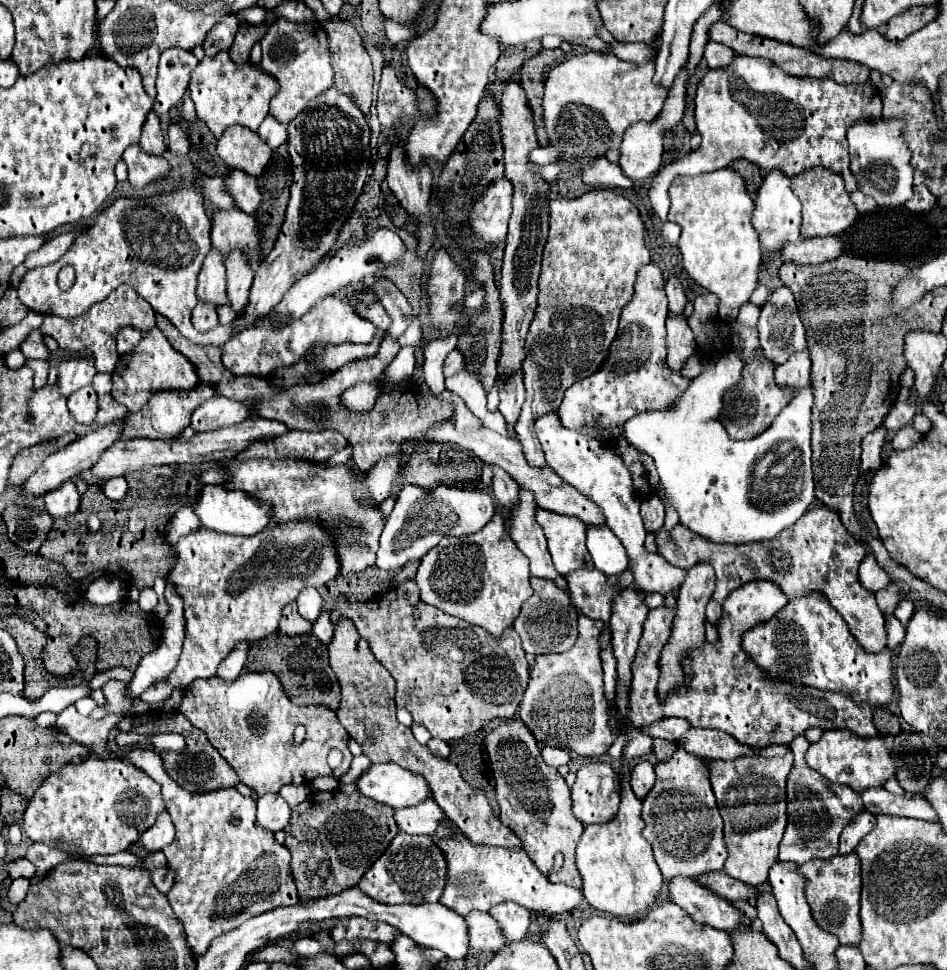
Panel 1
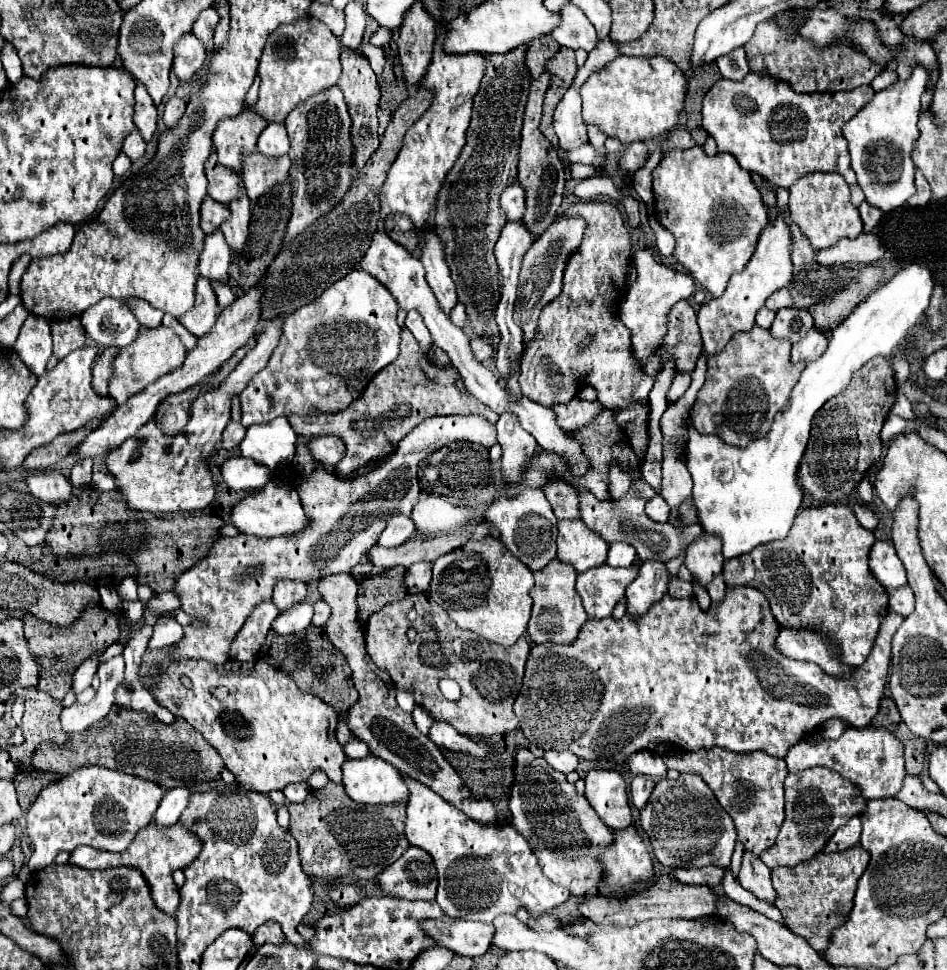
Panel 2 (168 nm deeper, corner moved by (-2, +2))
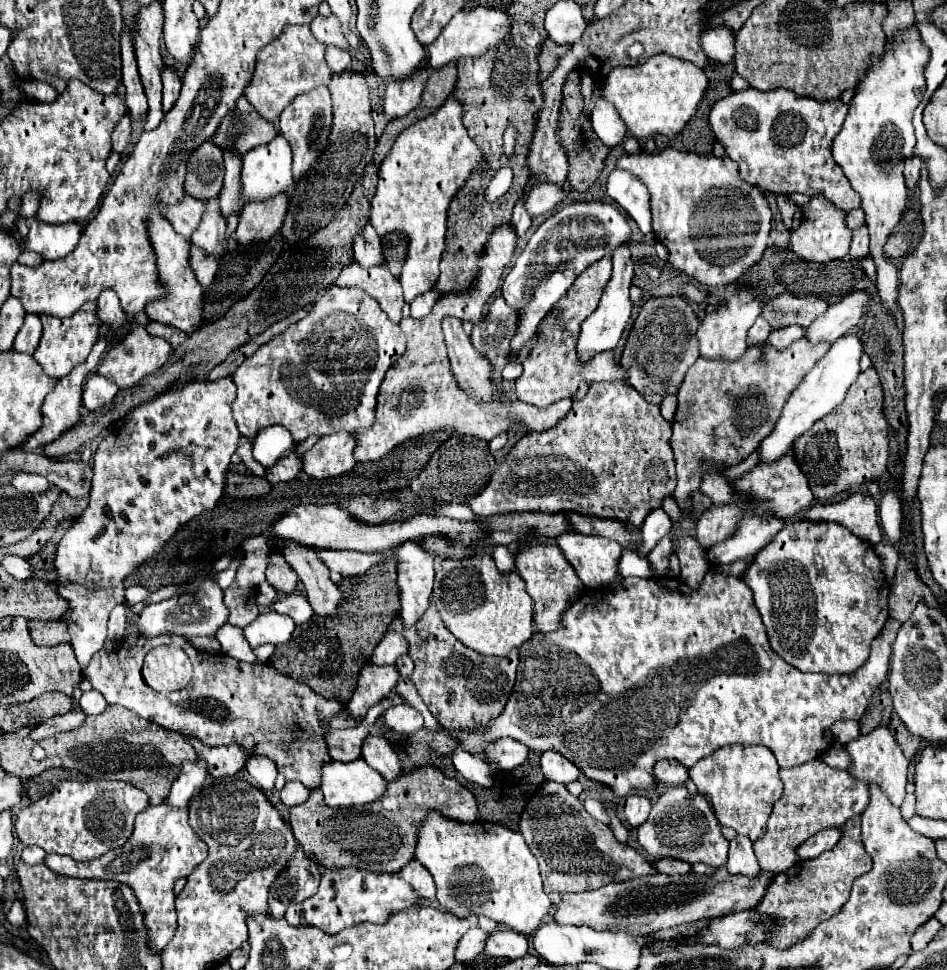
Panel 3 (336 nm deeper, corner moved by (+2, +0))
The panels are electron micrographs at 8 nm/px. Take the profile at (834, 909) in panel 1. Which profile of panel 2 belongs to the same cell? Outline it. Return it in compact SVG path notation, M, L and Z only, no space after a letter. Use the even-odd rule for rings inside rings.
M858 844L854 848L814 856L796 868L774 868L772 884L776 890L774 906L784 918L784 926L796 936L802 936L814 950L822 952L828 946L832 928L844 924L852 910L856 882L870 862L870 854Z

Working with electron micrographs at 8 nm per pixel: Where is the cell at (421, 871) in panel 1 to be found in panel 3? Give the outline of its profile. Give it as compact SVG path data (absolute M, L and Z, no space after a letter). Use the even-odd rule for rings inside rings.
M410 860L400 872L398 876L402 880L406 880L414 892L420 896L420 898L426 898L426 900L434 900L434 894L436 894L436 888L434 888L434 880L430 876L430 872L418 862L418 860Z

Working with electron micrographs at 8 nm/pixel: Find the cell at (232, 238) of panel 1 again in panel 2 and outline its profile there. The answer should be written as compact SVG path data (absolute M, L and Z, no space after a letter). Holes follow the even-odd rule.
M206 196L202 200L202 208L200 208L200 224L202 224L202 230L206 234L210 232L216 232L220 228L220 224L230 216L230 210L228 206L224 204L218 204L216 200L212 200L210 196Z

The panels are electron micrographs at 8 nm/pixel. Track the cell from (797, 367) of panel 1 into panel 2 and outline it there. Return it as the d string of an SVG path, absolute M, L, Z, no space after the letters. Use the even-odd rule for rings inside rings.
M816 326L800 340L792 346L792 362L798 364L798 362L814 362L816 358L820 358L826 348L828 348L828 336L824 332L820 332Z

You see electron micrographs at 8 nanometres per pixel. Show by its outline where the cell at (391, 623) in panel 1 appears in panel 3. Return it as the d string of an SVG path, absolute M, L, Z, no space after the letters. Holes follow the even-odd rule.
M434 604L428 606L416 624L418 626L406 628L402 616L396 616L388 624L386 632L398 632L408 640L408 656L414 660L412 680L420 680L418 694L422 696L424 704L444 728L466 734L484 730L502 714L512 694L516 682L518 650L514 648L504 658L482 656L474 650L468 650L468 646L458 642L458 638L454 638L454 634L444 626ZM450 690L454 694L448 694Z

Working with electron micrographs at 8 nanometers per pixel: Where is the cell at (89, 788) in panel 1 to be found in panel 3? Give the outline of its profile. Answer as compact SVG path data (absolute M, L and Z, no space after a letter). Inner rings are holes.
M88 780L88 782L60 782L52 794L28 808L20 810L14 830L22 844L36 844L48 854L70 856L78 862L100 858L102 854L120 848L134 830L138 812L150 806L146 792L118 780Z

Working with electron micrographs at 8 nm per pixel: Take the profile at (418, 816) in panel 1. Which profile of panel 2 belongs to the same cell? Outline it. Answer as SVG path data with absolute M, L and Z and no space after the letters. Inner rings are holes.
M402 774L406 780L406 786L410 788L408 798L408 820L406 820L406 838L412 846L422 848L428 852L436 864L438 870L438 894L436 902L444 910L444 914L458 918L458 920L472 920L472 922L492 922L500 914L516 914L520 908L528 910L534 916L540 916L546 910L552 910L568 900L570 892L566 888L552 884L538 860L534 858L534 852L530 844L524 840L518 830L514 830L510 824L478 824L470 818L466 818L464 812L448 804L442 796L432 792L430 786L420 784L418 780Z

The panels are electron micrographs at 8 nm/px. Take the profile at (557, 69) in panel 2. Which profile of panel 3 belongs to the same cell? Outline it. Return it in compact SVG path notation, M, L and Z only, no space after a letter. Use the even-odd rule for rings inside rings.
M576 70L570 72L566 84L564 84L564 98L560 106L560 118L558 118L558 142L564 146L566 156L568 156L568 182L574 190L584 192L590 188L590 184L598 178L598 172L602 168L604 158L608 156L610 148L606 148L600 138L594 134L590 118L584 116L582 112L582 94L580 94L580 74Z

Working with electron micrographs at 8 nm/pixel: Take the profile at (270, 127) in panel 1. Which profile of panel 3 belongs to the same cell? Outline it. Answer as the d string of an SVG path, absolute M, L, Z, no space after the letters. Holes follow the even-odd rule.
M282 132L276 134L276 138L268 144L262 144L262 146L256 146L254 150L246 152L244 154L244 160L242 160L242 186L244 186L244 198L242 198L242 204L238 208L238 212L234 212L228 220L228 230L226 230L226 236L230 236L236 226L238 226L238 214L242 210L242 206L246 206L246 202L252 202L252 200L264 200L264 198L270 198L272 194L280 194L280 192L288 192L292 188L292 152L290 152L290 146L286 142L286 138L282 136Z

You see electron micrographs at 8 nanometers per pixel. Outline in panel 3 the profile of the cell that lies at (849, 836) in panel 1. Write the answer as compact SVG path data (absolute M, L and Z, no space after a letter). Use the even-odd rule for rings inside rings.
M830 828L830 830L822 830L822 834L816 834L814 838L810 838L810 842L806 842L806 846L798 848L798 858L800 860L808 860L808 858L816 858L826 850L832 850L838 840L842 838L842 828Z

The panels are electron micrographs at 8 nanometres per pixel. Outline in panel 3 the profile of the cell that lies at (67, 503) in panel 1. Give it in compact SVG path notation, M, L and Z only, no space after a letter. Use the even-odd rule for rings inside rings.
M18 472L14 478L12 478L12 486L20 492L26 492L26 494L42 494L50 488L50 482L40 476L40 474L26 474L26 472Z

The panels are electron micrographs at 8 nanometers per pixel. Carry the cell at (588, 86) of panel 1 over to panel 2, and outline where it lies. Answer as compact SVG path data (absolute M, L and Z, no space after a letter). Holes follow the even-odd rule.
M618 56L606 68L592 74L580 88L582 116L586 124L602 128L606 136L616 136L622 144L650 140L676 128L680 114L684 112L686 92L688 78L672 60L666 60L664 56Z

